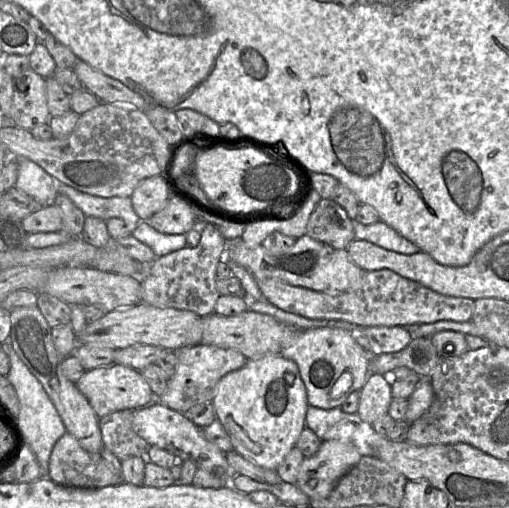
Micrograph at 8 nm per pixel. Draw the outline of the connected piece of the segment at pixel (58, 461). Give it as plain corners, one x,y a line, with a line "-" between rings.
67,432
52,449
47,477
60,486
80,489
98,489
122,483
122,471
121,474
114,473
100,453
84,450

